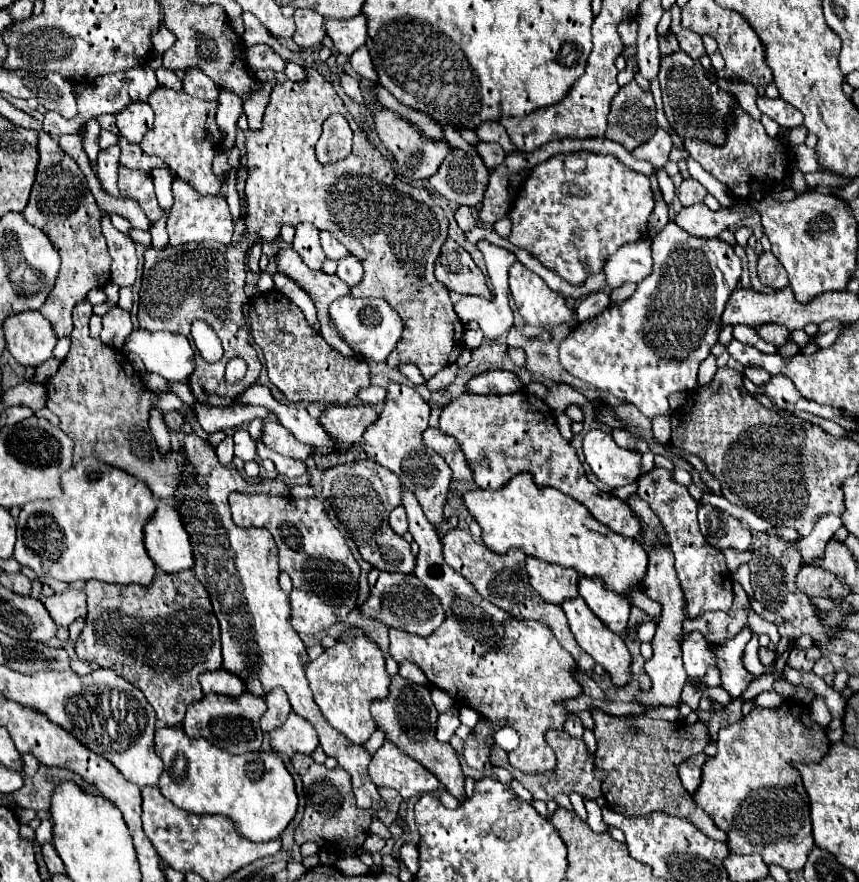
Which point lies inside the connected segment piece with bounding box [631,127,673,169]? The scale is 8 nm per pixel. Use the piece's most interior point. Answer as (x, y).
(656, 150)

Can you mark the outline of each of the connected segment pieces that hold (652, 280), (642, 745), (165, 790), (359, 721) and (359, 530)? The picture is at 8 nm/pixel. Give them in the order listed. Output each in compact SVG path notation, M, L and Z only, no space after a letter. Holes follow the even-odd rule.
M669 221L661 233L651 239L651 247L653 273L637 285L637 291L621 305L613 305L601 315L581 321L559 345L559 359L565 371L601 389L601 393L611 393L619 401L633 403L647 417L663 415L669 409L667 397L671 393L687 393L697 387L697 369L717 343L721 313L741 277L741 259L729 243L719 237L695 237L677 227L675 221Z
M591 709L591 715L595 719L593 733L597 737L595 767L605 771L603 797L613 811L631 817L643 817L651 811L665 811L669 815L693 821L693 825L707 837L727 843L725 831L721 831L713 819L709 819L709 815L705 815L705 811L693 803L693 795L685 791L677 775L677 767L691 755L701 753L711 741L709 729L701 721L687 725L683 721L669 723L639 717L633 723L631 717L611 717L599 709ZM633 725L637 727L635 731L631 729Z
M203 737L191 739L187 743L155 743L155 751L163 759L163 765L165 765L161 779L159 779L159 789L169 801L173 801L177 807L185 811L193 811L195 815L223 813L229 819L233 819L237 829L251 841L277 839L297 811L297 793L295 793L293 777L287 771L281 757L277 755L275 755L275 763L267 765L263 759L265 755L255 755L255 753L233 755L215 747Z
M345 629L335 647L325 649L319 659L307 665L307 679L325 719L345 735L345 739L363 745L375 731L375 721L369 713L371 703L389 695L391 679L385 671L381 649L363 631Z
M371 459L323 471L323 497L335 509L337 519L355 541L361 557L381 571L399 571L409 575L413 573L417 559L411 553L411 545L389 527L389 513L401 505L401 489L401 479Z

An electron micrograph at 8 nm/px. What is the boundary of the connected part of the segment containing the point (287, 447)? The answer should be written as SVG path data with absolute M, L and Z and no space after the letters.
M277 421L263 425L263 441L269 449L273 449L281 455L287 455L291 459L307 459L307 457L315 455L313 447L295 439L293 433L287 431L285 427L281 427L281 423L277 423Z

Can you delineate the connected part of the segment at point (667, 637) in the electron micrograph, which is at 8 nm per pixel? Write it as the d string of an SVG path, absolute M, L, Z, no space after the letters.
M657 541L649 549L649 569L641 589L649 599L655 599L663 605L663 615L657 623L657 631L651 641L653 657L645 661L645 672L651 678L652 687L649 691L639 691L637 703L641 703L643 709L653 709L659 705L667 705L667 707L679 705L679 695L687 681L685 667L681 661L681 623L685 621L685 601L683 601L683 591L679 587L679 579L673 565L673 551L667 543Z

